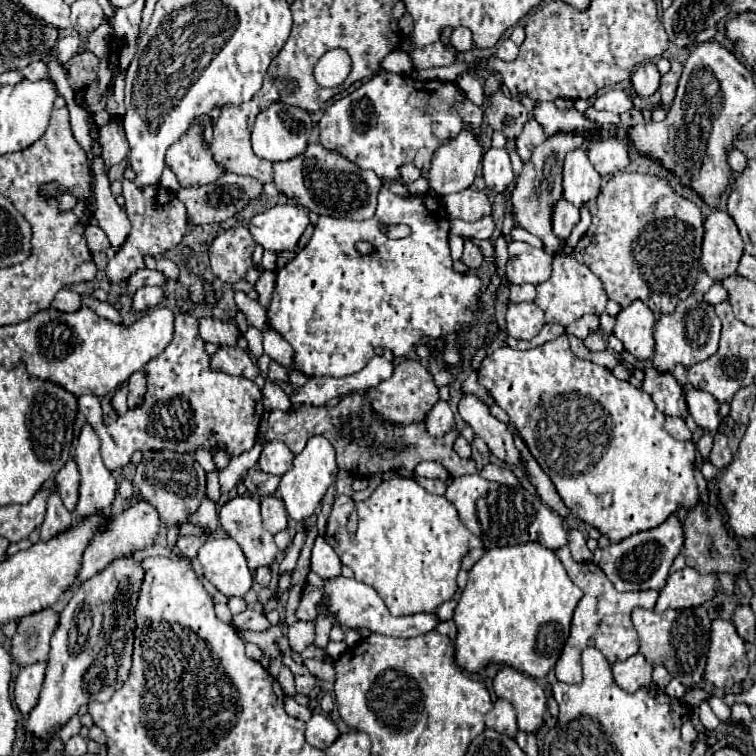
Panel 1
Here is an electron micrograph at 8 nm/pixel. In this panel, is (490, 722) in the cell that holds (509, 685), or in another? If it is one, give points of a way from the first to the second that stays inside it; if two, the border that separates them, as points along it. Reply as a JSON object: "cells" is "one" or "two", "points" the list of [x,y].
{"cells":"two","points":[[495,699],[507,700],[507,702],[510,702],[513,705],[513,708],[515,708],[516,712],[518,731]]}

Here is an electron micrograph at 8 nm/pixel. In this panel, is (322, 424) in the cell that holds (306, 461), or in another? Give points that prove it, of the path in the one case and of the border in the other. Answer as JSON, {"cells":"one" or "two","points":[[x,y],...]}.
{"cells":"two","points":[[295,455],[300,454],[305,449],[311,436],[325,436],[335,449],[338,469]]}

